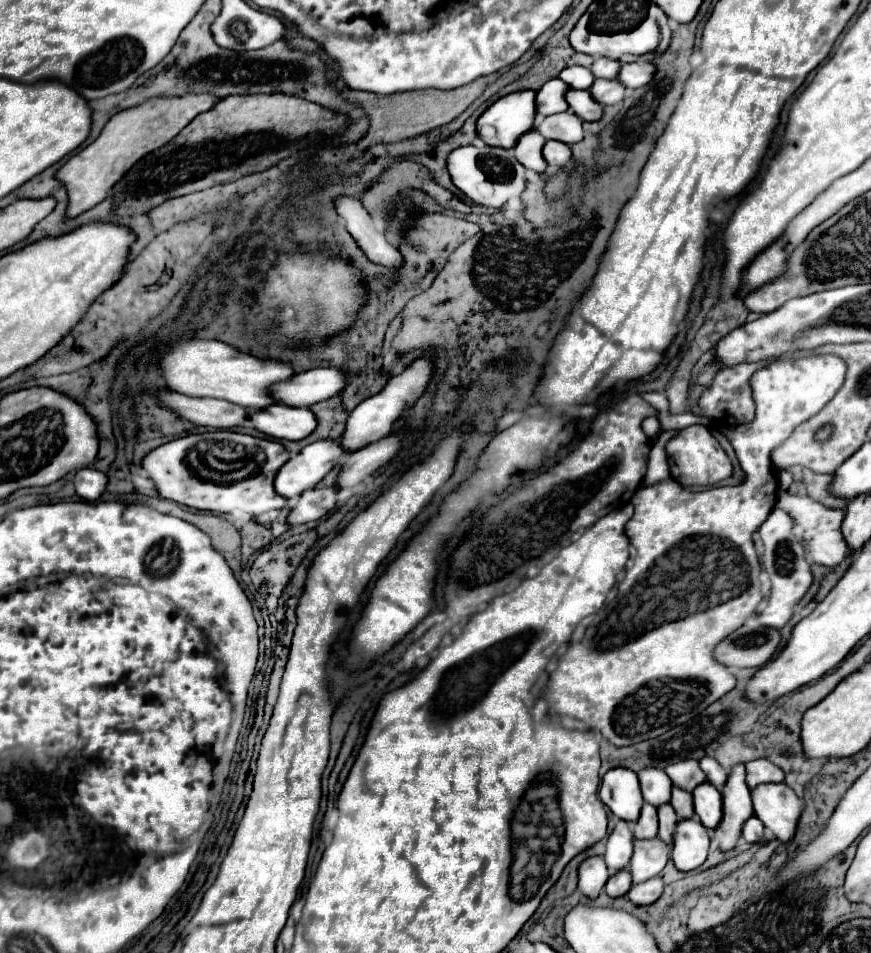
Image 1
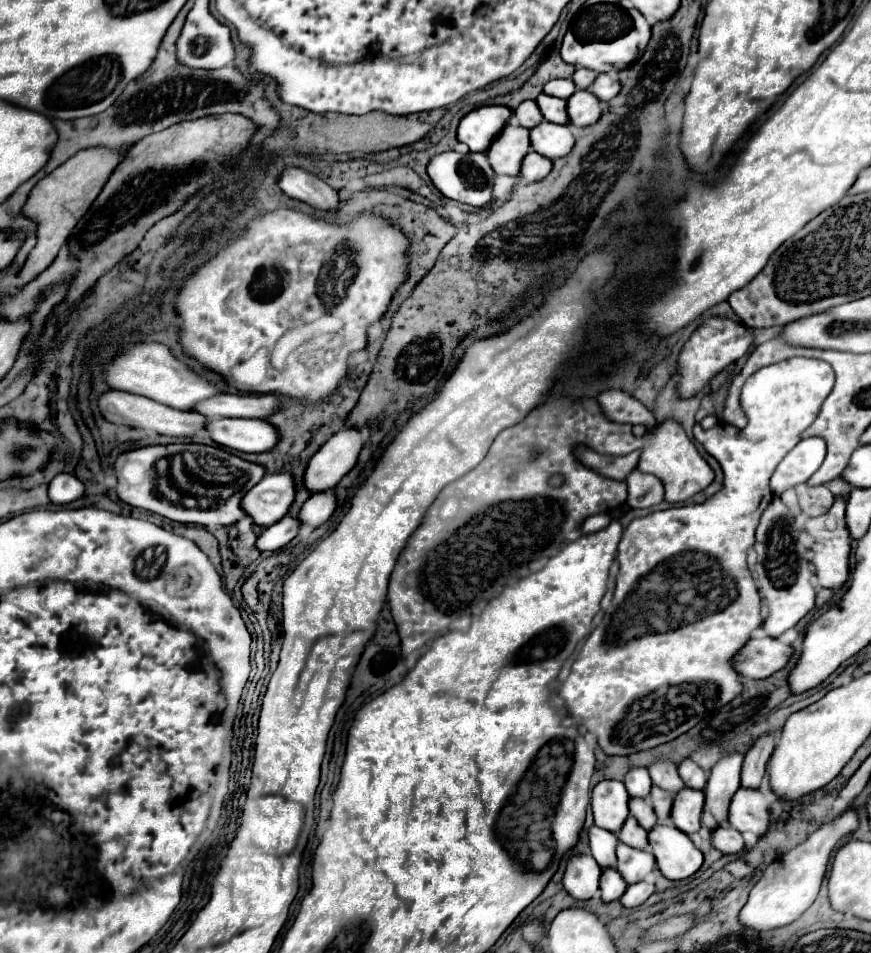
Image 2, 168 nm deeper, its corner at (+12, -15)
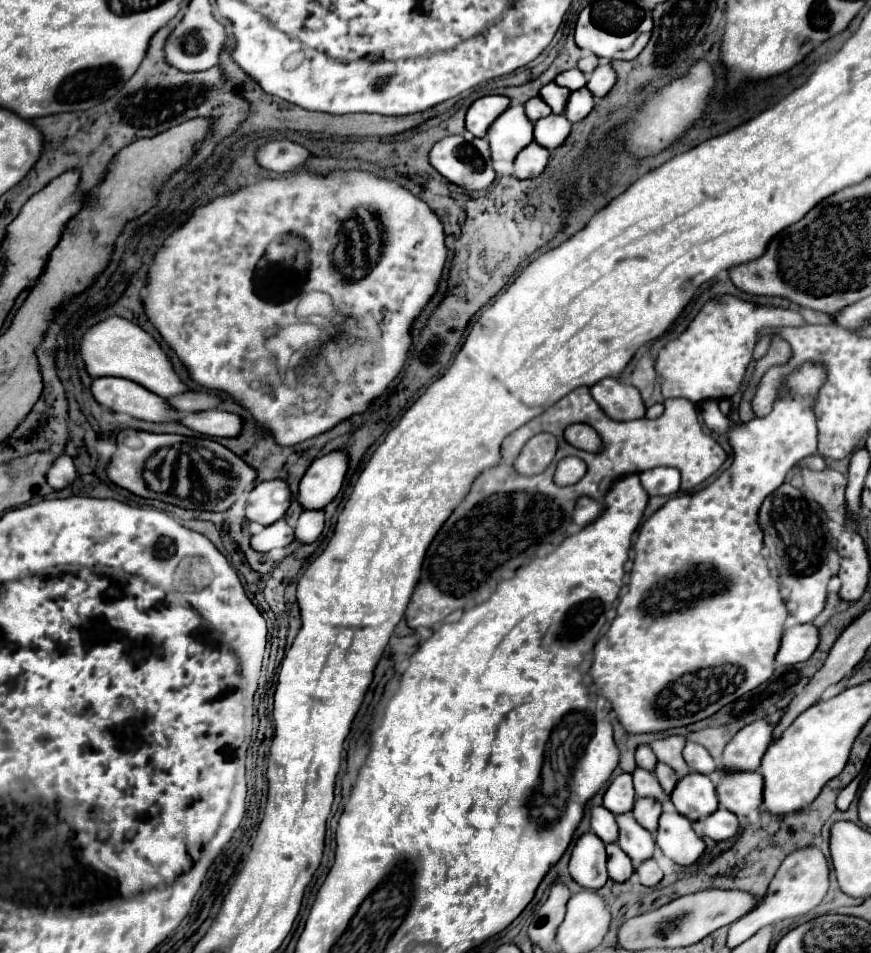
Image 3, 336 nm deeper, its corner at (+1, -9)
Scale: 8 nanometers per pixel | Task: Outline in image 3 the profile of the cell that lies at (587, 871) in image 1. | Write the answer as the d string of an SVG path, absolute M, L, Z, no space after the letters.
M587 831L581 837L577 837L571 849L569 873L581 887L585 889L603 887L609 879L605 863L607 863L605 843L599 841L595 833Z

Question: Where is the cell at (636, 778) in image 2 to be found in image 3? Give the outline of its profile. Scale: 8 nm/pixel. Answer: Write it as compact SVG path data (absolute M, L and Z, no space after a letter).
M639 745L637 751L635 751L635 761L637 761L639 767L643 767L647 771L653 771L655 769L655 763L657 763L657 757L651 751L649 745Z

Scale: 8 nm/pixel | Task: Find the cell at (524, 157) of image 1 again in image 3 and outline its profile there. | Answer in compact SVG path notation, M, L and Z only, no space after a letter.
M511 103L487 131L493 161L513 161L521 149L533 141L533 123L527 119L523 105Z

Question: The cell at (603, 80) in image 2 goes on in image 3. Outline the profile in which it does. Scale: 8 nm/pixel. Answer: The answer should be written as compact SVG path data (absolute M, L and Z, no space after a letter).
M599 65L593 73L587 75L587 89L595 95L595 97L605 97L611 87L617 81L617 73L613 71L611 65Z

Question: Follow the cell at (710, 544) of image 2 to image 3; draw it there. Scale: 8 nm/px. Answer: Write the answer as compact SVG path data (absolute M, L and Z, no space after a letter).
M801 365L787 379L787 387L793 387L793 397L781 397L767 417L753 419L733 429L715 399L699 403L705 425L729 437L733 463L705 489L671 497L641 525L639 539L633 545L637 555L627 593L619 601L617 617L609 631L597 641L593 651L593 667L589 673L603 691L603 697L613 703L613 711L629 733L665 731L707 719L773 675L775 653L781 645L783 623L789 611L781 597L779 583L771 577L767 561L761 555L763 533L757 523L757 513L763 499L785 481L789 469L799 459L817 451L817 427L811 415L811 401L823 381L825 371L821 365Z

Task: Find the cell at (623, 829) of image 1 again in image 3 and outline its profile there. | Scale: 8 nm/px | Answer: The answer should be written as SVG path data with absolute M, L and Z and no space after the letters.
M603 805L591 807L591 829L601 837L605 843L615 843L617 841L617 823L615 815L605 809Z

